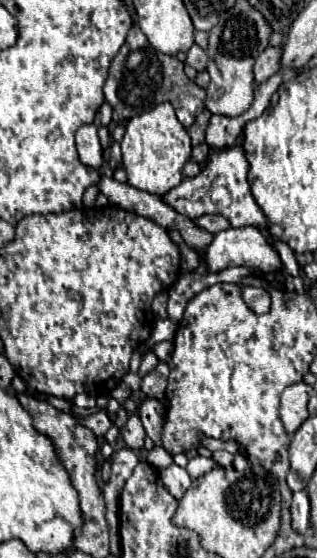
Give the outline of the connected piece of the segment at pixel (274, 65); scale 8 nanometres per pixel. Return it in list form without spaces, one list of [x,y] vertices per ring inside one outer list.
[[[270,46],[258,56],[254,64],[256,84],[262,84],[264,80],[268,80],[272,74],[280,70],[280,58],[282,58],[282,46]]]

